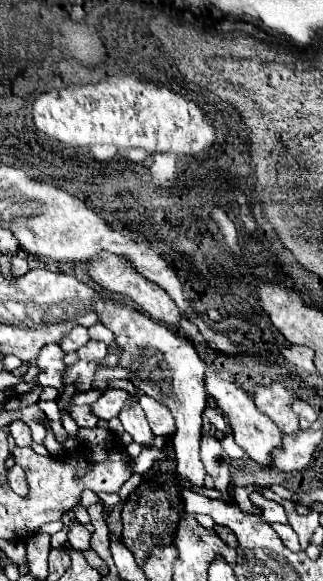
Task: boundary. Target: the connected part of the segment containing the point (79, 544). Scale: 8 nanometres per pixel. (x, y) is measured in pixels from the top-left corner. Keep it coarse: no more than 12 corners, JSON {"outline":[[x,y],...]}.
{"outline":[[74,522],[68,542],[74,550],[90,548],[90,530]]}

